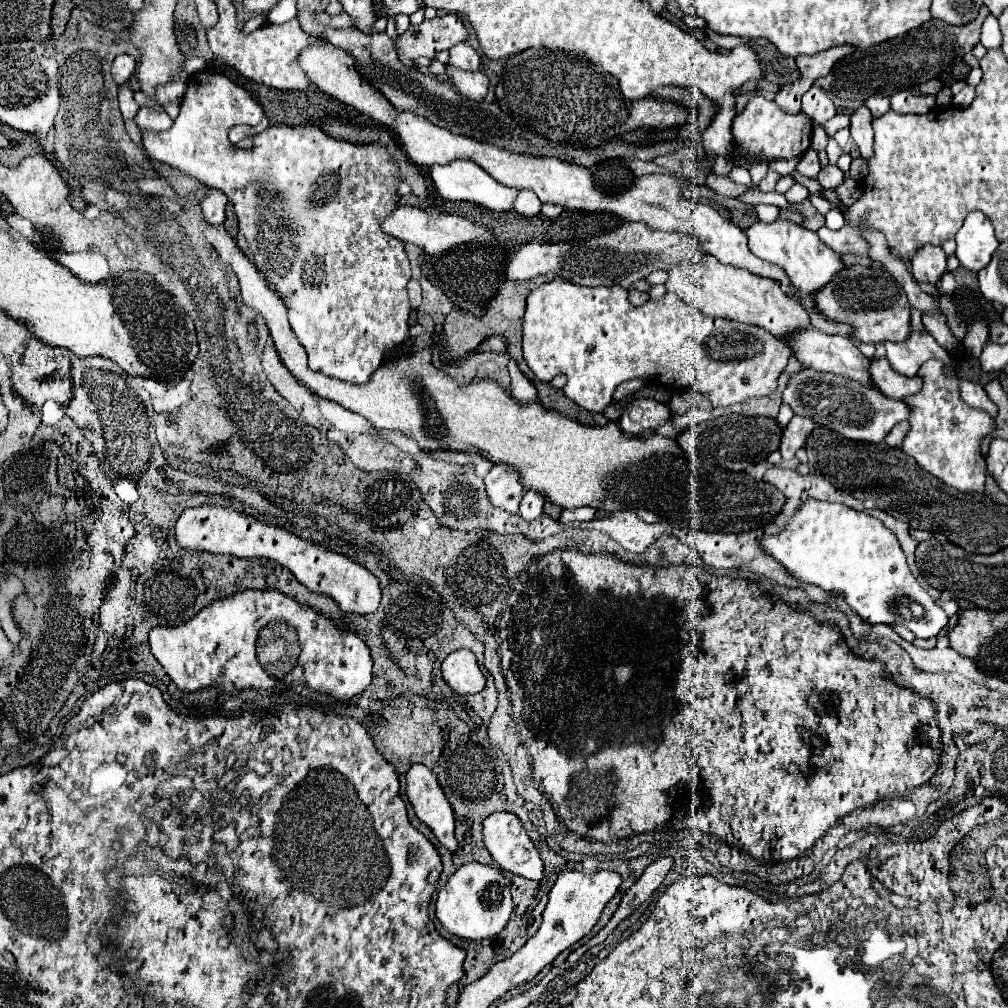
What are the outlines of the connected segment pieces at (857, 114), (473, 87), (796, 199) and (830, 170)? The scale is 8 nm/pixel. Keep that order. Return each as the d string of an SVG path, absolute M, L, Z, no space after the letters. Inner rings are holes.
M861 106L851 114L849 128L851 128L851 136L855 144L863 152L863 158L865 160L871 158L873 156L873 134L871 134L871 112L867 106Z
M449 68L447 76L451 78L451 82L455 84L457 92L461 96L467 96L471 100L481 100L487 94L487 86L489 86L489 78L481 72L465 72L465 70L457 70L457 68Z
M795 184L795 186L789 190L789 198L787 198L787 202L789 202L789 204L801 204L801 202L807 200L807 198L809 198L807 188L801 186L801 184Z
M825 166L819 174L817 174L817 182L823 186L823 188L835 188L843 182L843 172L837 168L837 166Z

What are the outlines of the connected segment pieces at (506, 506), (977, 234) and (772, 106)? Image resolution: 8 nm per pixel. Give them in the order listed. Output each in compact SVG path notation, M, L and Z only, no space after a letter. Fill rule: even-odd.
M495 464L485 476L485 490L491 504L511 514L517 512L519 502L523 498L523 486L519 484L519 478L515 476L513 468L507 468L505 464Z
M971 212L965 218L961 230L955 236L955 242L955 256L961 262L961 266L969 272L981 272L999 246L993 234L993 226L983 216L983 212Z
M753 96L749 100L749 104L745 106L745 110L741 114L735 116L731 132L733 132L733 142L735 146L739 146L739 156L737 160L757 160L757 162L771 162L771 160L789 160L795 156L803 156L803 152L809 150L811 146L811 130L813 130L813 122L809 116L805 114L795 114L789 116L783 110L779 110L779 106L771 100L765 100L763 96Z

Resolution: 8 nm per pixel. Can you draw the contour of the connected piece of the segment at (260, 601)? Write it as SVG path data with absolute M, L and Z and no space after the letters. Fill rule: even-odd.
M245 590L231 598L215 600L177 628L153 628L149 632L149 644L153 656L181 692L217 688L221 694L237 694L245 688L277 684L277 680L269 674L267 678L259 674L265 670L259 666L255 656L257 634L271 622L285 622L291 626L301 646L297 666L283 678L285 684L301 680L309 684L313 692L327 694L337 702L351 700L371 684L373 660L363 640L353 632L337 628L329 618L317 614L315 610L295 604L293 598L277 590Z

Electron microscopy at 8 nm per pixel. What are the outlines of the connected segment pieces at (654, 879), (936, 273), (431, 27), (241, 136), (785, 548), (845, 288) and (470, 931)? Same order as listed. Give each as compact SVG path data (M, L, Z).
M669 856L659 858L657 862L647 866L643 876L625 892L619 908L629 908L629 914L633 910L637 910L659 888L659 884L665 880L671 866L673 866L673 858L669 858Z
M923 246L911 258L911 272L917 282L937 286L947 270L947 256L939 246Z
M447 14L441 18L437 16L433 20L423 20L419 26L411 24L407 32L399 36L399 48L411 60L419 56L435 60L441 50L449 50L465 38L467 30L463 22L455 14Z
M235 126L235 128L231 128L231 132L229 132L229 140L231 140L231 144L239 144L239 142L245 140L249 134L251 134L251 126Z
M807 498L781 532L763 536L761 548L767 556L775 558L789 576L803 584L819 586L827 594L833 592L841 596L849 608L869 624L893 626L903 622L909 604L919 604L923 608L917 616L911 614L909 618L911 632L917 638L937 636L949 620L909 572L895 534L889 532L881 520L865 512L857 512L843 504Z
M855 264L835 274L835 278L815 294L815 302L821 314L831 320L851 324L859 342L905 342L911 336L911 306L903 292L903 286L879 266Z
M465 864L461 866L445 884L445 888L437 896L435 916L443 924L443 928L465 940L483 940L497 936L511 916L511 894L509 882L503 872L483 866L483 864Z

